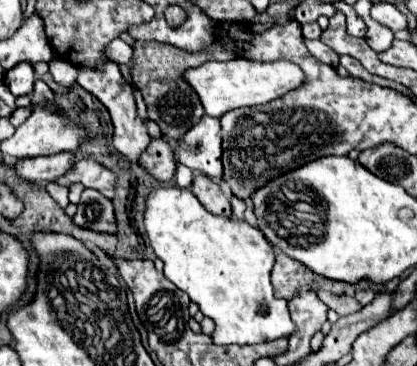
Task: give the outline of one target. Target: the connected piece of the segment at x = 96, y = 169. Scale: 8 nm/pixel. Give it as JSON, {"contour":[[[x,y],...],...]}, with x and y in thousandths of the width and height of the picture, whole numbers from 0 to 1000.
{"contour":[[[189,434],[180,445],[180,456],[151,478],[146,489],[137,489],[137,500],[170,511],[175,500],[199,500],[204,511],[233,516],[237,527],[247,527],[257,544],[271,544],[271,516],[276,516],[276,473],[252,462],[247,451],[237,451],[233,440],[218,434]]]}

